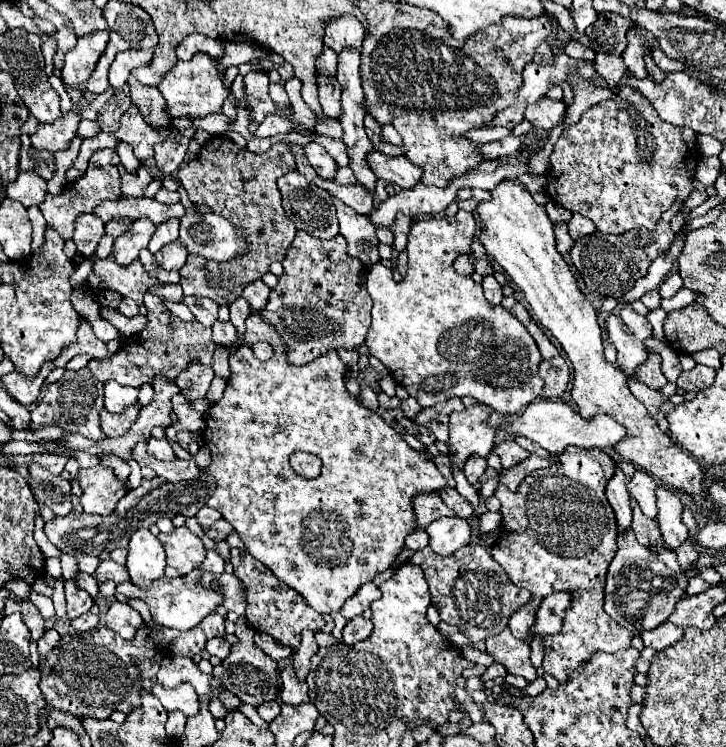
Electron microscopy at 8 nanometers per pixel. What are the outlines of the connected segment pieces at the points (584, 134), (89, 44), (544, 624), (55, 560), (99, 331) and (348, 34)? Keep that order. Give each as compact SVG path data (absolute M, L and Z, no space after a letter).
M621 89L613 99L587 109L579 123L571 125L565 135L553 147L551 169L547 173L545 193L557 205L589 217L601 233L625 233L635 227L655 229L661 213L671 207L677 199L687 199L693 191L691 181L695 179L695 167L699 161L697 135L689 127L673 127L657 115L653 105L633 93L633 89Z
M97 31L91 35L79 37L75 49L67 53L65 67L61 71L61 79L67 87L77 87L79 83L85 83L91 77L97 65L97 59L105 51L107 41L109 41L107 31Z
M553 593L549 597L543 599L543 603L537 609L535 615L535 633L541 635L553 635L559 633L563 627L563 619L565 619L565 611L571 607L573 603L573 593Z
M50 557L45 561L45 571L55 579L62 577L60 557Z
M95 317L95 319L89 319L89 323L91 323L95 335L97 335L101 341L107 341L107 339L121 339L121 331L115 329L109 321Z
M341 15L337 19L333 19L327 27L325 27L325 47L333 49L333 51L341 51L349 45L353 47L359 47L361 41L365 37L365 31L363 31L363 25L361 21L355 17L355 15Z

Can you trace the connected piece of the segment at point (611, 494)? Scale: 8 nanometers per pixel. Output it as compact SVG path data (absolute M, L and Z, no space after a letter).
M617 465L615 475L609 479L609 483L605 487L605 495L615 511L619 531L629 529L629 525L631 525L631 507L629 507L629 489L627 489L629 481L631 481L631 477L627 477Z

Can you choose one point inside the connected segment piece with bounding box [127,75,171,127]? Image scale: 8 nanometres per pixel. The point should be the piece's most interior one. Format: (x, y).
(148, 99)

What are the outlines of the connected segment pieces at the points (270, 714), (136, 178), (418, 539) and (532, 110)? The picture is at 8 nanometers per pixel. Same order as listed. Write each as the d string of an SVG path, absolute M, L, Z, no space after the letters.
M269 701L269 703L261 703L259 707L257 707L257 711L259 711L259 715L261 715L261 719L263 721L267 721L267 723L271 723L277 715L279 715L279 703L277 701Z
M143 161L139 163L139 167L137 167L135 173L127 172L122 164L119 164L118 168L125 197L141 197L143 189L153 181L151 171L143 165Z
M415 529L415 533L411 533L407 537L407 547L413 549L413 551L419 551L419 549L423 549L427 545L429 545L429 535L427 535L425 529Z
M545 97L537 105L529 105L527 107L525 119L531 121L531 125L537 127L537 129L551 131L561 123L565 111L567 111L567 105L563 101L553 101L553 99Z

